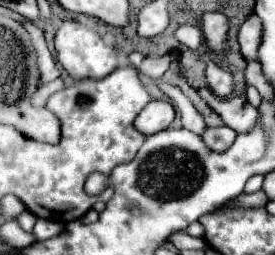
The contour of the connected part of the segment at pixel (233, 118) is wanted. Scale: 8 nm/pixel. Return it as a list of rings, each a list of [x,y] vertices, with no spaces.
[[[208,87],[198,89],[198,93],[208,103],[208,107],[222,117],[224,125],[228,125],[236,133],[248,133],[256,125],[258,113],[246,101],[244,95],[238,95],[238,97],[218,97]]]

